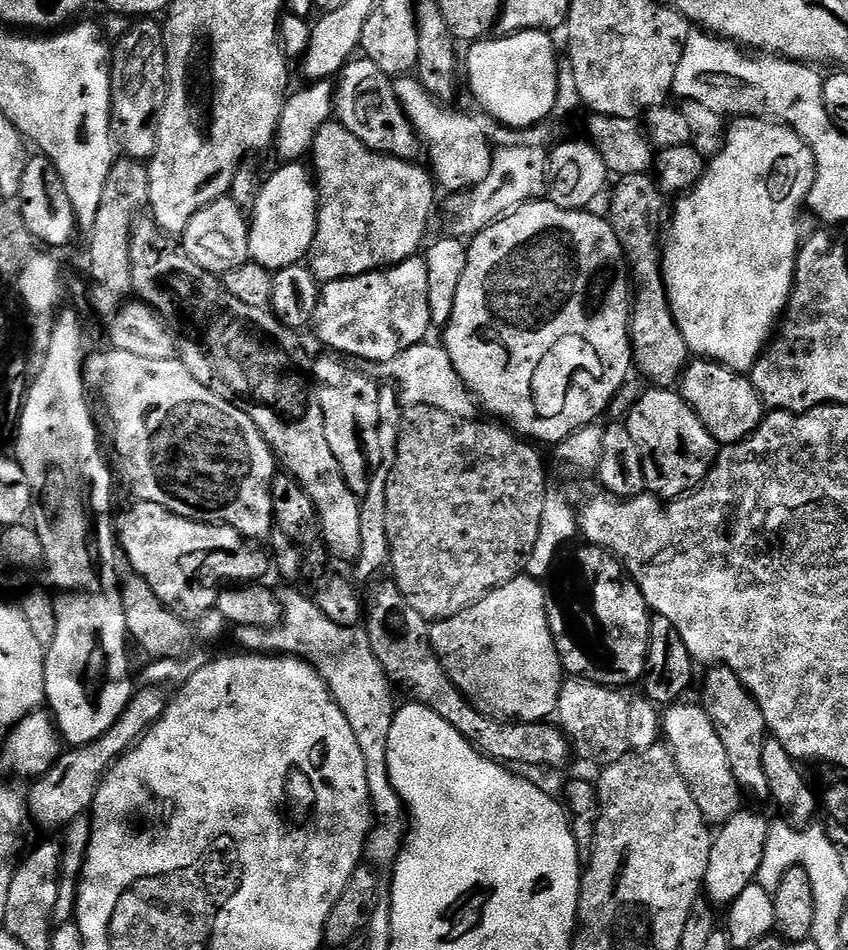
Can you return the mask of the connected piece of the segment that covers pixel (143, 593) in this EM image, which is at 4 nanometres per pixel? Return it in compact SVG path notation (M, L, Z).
M135 574L129 575L123 581L120 593L122 594L122 606L126 610L126 626L128 635L134 641L127 652L129 665L138 666L148 658L157 660L170 660L179 658L195 649L196 636L187 619L171 612L166 605L150 590L148 583Z

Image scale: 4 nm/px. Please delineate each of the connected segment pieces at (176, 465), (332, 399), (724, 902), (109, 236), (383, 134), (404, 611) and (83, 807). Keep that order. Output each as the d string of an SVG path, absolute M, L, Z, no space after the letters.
M109 347L108 352L96 352L87 357L86 360L86 380L89 385L96 384L100 391L100 396L104 399L104 408L108 411L108 420L112 423L112 444L116 447L116 460L120 463L120 472L124 475L124 480L128 483L128 488L133 492L136 500L154 502L182 518L197 520L203 524L221 524L227 528L238 530L247 540L260 542L263 536L268 536L274 532L274 521L272 514L272 483L278 475L278 461L272 448L262 438L258 426L247 416L236 404L226 402L214 390L202 386L190 370L178 358L170 360L155 360L154 358L141 358L138 354L126 354L126 350L118 350Z
M328 356L322 357L321 360L317 359L314 364L314 384L318 389L320 405L326 418L326 439L330 442L330 450L334 450L334 458L338 458L338 466L342 466L342 474L350 490L363 498L368 493L372 481L374 462L380 459L378 446L380 388L371 375L368 377L366 373L351 368L356 366L343 359Z
M741 810L724 824L712 837L710 862L706 862L706 874L702 885L703 895L709 904L717 909L727 909L746 890L746 886L756 883L758 866L762 866L762 854L766 854L769 817L759 816L756 812Z
M131 158L117 159L112 165L112 173L98 206L98 218L90 229L92 249L88 252L88 268L92 271L92 296L96 299L97 306L108 312L107 314L119 312L125 301L133 295L130 262L132 230L137 219L136 212L143 208L145 211L150 204L148 173L149 169L141 161Z
M363 56L348 61L337 77L334 95L334 116L364 145L402 160L414 160L422 150L422 142L395 94L393 79L374 62Z
M395 583L380 584L366 598L366 631L368 633L368 641L370 642L370 650L374 650L374 658L378 658L378 662L382 662L382 670L392 681L397 689L400 688L408 695L409 701L426 706L430 710L434 710L434 714L438 714L438 718L443 718L445 722L450 722L450 726L454 726L454 730L458 730L458 734L462 734L462 738L466 738L466 742L476 751L483 754L486 759L494 760L498 764L505 766L517 766L516 764L529 764L532 768L560 768L568 760L568 752L570 756L570 745L568 737L560 731L559 727L552 722L541 722L539 724L517 724L515 722L505 722L503 720L492 720L488 716L483 716L474 705L466 699L464 695L454 686L454 682L446 674L446 670L442 666L442 662L434 654L432 643L428 640L428 630L430 624L424 620L421 614L406 602L403 594L396 589Z
M140 688L133 691L126 710L122 710L118 722L114 722L114 726L110 726L102 738L61 751L52 769L39 777L32 789L27 789L26 812L31 823L33 820L44 828L64 830L70 822L74 822L74 818L85 815L91 809L100 783L113 764L117 764L149 732L156 719L168 707L169 699L169 693L162 688Z

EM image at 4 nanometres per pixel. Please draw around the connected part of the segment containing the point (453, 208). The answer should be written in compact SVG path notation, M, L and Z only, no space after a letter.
M497 147L492 154L489 176L476 187L449 195L445 204L443 201L442 212L444 208L444 216L448 219L447 235L456 240L471 241L473 236L486 230L495 220L513 211L512 199L531 202L543 197L549 188L549 153L543 147Z

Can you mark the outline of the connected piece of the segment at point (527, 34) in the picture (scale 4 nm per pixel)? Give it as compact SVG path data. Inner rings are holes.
M528 29L522 32L511 33L505 36L500 36L498 40L482 39L475 41L469 45L468 56L464 58L464 70L466 73L466 80L470 82L470 88L475 98L480 102L482 109L488 116L501 122L503 127L509 127L514 129L528 129L536 125L541 125L544 121L547 121L551 115L553 106L556 100L557 94L557 62L558 62L558 50L554 46L553 40L548 36L550 35L545 29Z

